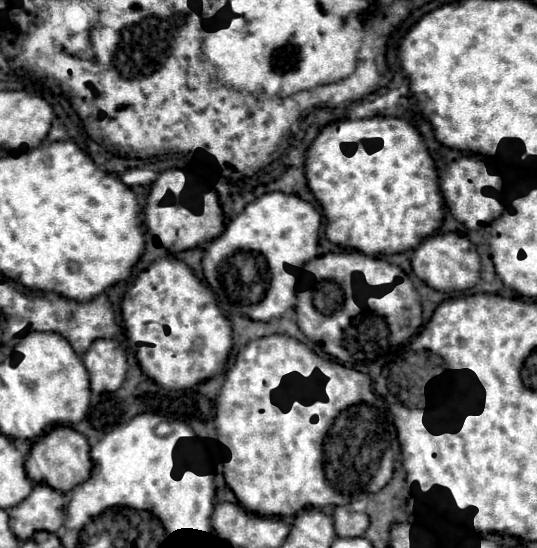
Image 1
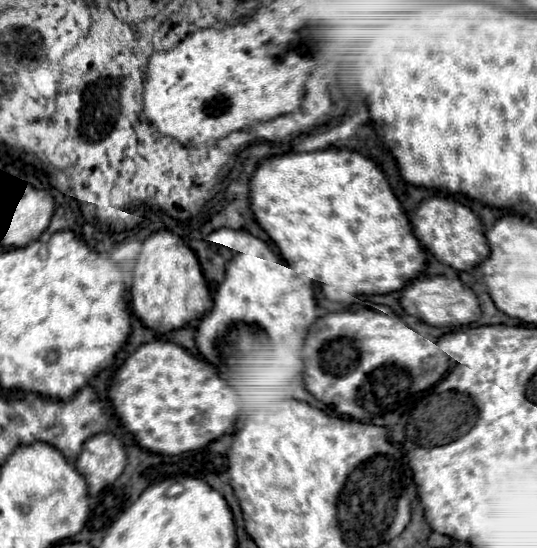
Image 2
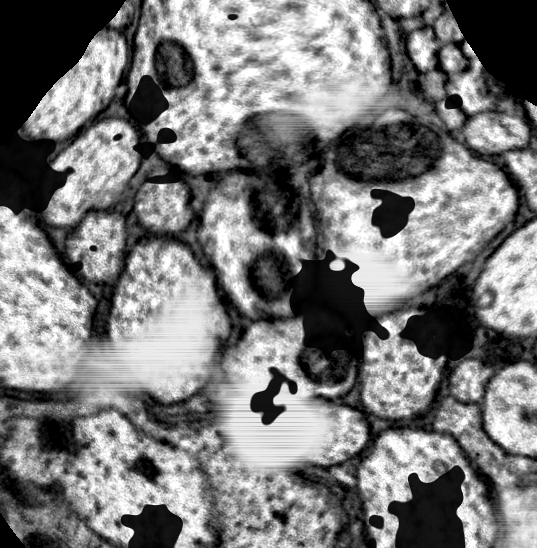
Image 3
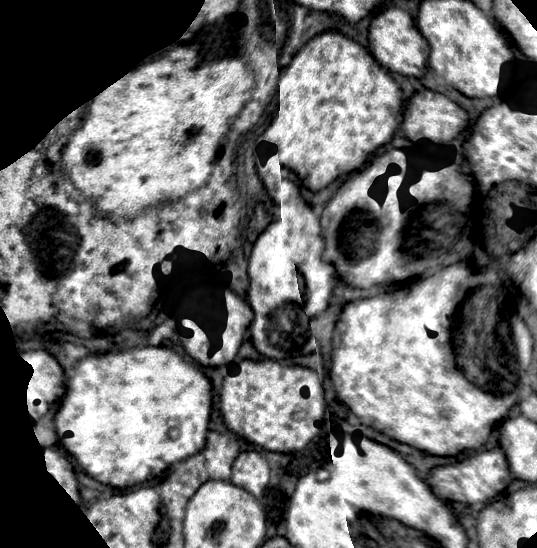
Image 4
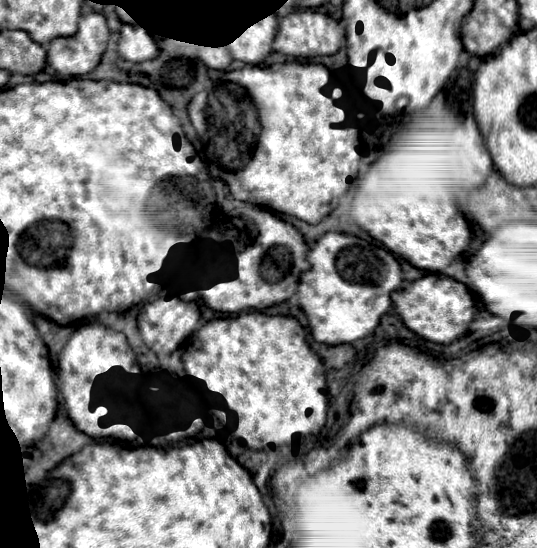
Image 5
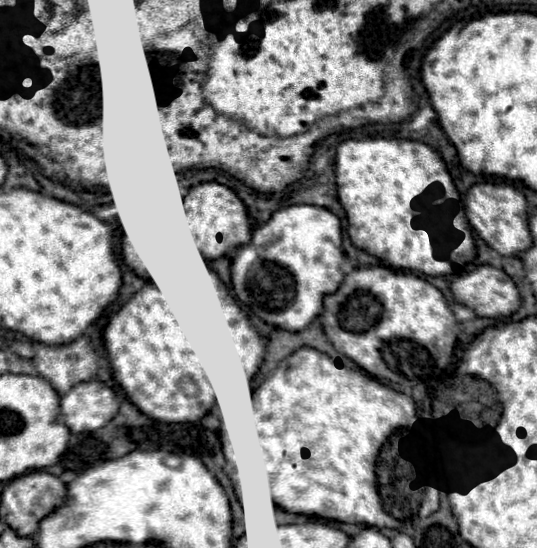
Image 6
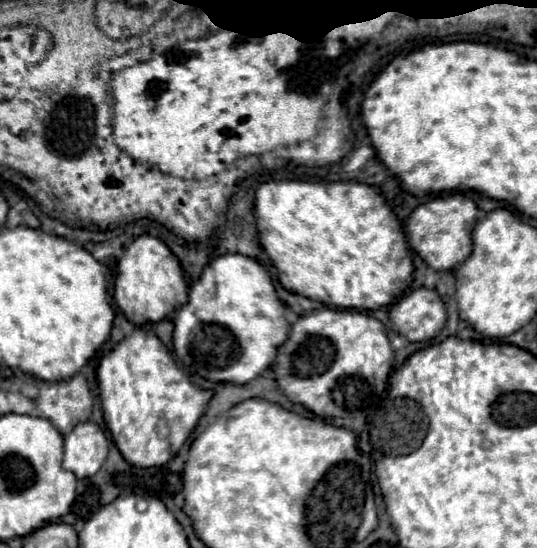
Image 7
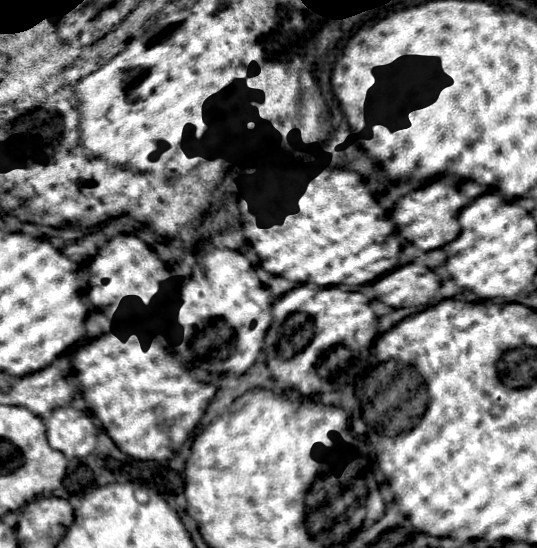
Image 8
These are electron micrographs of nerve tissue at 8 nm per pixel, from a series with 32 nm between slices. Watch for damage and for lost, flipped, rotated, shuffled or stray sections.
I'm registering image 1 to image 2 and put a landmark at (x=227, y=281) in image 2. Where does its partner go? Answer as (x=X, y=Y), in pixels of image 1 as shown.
(x=243, y=216)

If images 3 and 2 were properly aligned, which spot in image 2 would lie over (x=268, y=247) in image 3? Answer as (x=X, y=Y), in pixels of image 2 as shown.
(x=360, y=365)

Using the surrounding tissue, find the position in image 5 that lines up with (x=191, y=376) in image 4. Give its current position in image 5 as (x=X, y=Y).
(x=482, y=281)

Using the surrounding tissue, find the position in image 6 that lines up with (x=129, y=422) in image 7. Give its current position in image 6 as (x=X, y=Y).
(x=147, y=377)

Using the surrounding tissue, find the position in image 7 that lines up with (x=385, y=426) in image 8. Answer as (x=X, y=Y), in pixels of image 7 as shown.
(x=387, y=449)

